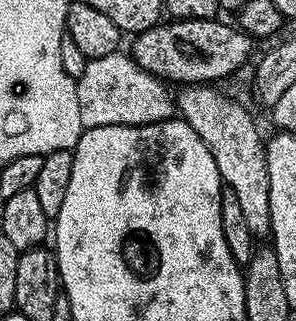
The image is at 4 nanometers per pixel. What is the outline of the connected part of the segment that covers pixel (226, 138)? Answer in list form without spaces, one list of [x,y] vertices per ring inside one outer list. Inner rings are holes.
[[[207,83],[181,87],[179,89],[181,92],[174,96],[174,104],[178,109],[179,115],[192,127],[194,134],[198,134],[198,138],[202,138],[202,142],[206,142],[206,146],[220,171],[221,181],[227,187],[232,188],[234,194],[238,194],[238,202],[240,203],[242,214],[246,217],[246,226],[252,231],[253,237],[258,238],[262,235],[265,237],[272,231],[268,167],[264,157],[266,144],[262,136],[260,140],[260,132],[256,129],[256,124],[252,121],[251,114],[242,105],[235,104],[226,93],[219,92],[216,88],[219,87],[209,86]]]

